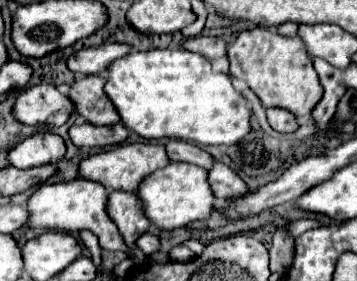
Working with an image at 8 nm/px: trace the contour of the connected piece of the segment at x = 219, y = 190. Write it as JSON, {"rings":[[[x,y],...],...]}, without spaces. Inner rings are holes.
{"rings":[[[214,160],[214,166],[208,170],[208,184],[214,196],[220,200],[226,200],[228,196],[244,196],[244,192],[248,192],[242,178],[220,160]]]}

